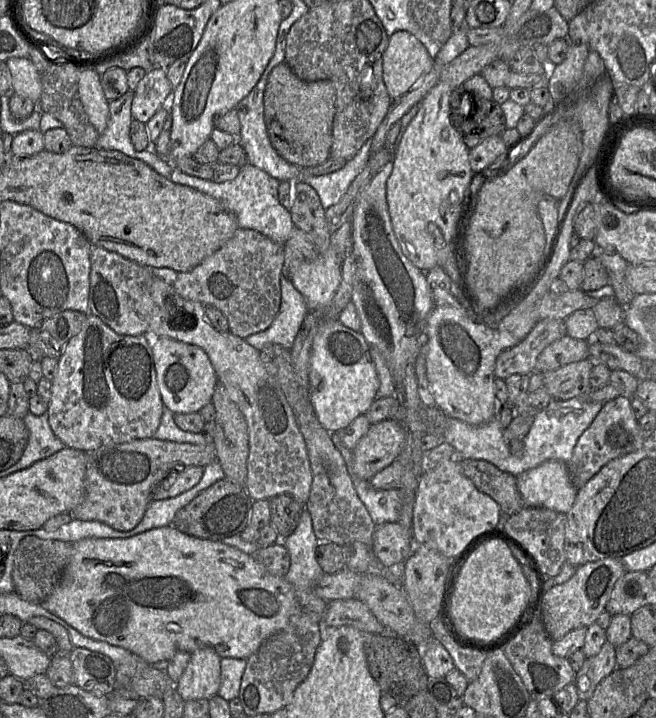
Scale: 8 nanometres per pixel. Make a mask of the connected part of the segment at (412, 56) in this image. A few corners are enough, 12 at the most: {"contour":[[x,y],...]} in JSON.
{"contour":[[394,32],[383,54],[391,99],[406,94],[434,59],[414,35]]}

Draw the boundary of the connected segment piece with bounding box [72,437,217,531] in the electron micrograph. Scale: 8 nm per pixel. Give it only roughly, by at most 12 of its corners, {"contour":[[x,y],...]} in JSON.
{"contour":[[154,437],[85,452],[72,517],[139,524],[172,472],[205,468],[214,443]]}

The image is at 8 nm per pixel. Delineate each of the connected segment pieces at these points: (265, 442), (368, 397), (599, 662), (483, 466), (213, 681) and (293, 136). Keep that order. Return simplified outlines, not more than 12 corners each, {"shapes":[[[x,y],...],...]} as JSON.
{"shapes":[[[153,277],[148,336],[198,346],[247,423],[245,489],[305,504],[313,475],[260,350]],[[361,333],[313,339],[309,397],[325,430],[366,413],[379,379]],[[606,641],[575,674],[579,700],[588,701],[616,668],[616,648]],[[484,460],[462,474],[506,515],[525,505],[517,477]],[[210,647],[191,654],[175,688],[186,702],[220,687],[221,657]],[[271,71],[265,122],[300,168],[330,158],[336,88]]]}

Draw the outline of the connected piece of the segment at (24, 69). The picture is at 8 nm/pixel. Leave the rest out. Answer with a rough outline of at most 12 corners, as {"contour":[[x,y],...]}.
{"contour":[[9,58],[13,92],[38,102],[41,73],[26,58]]}

